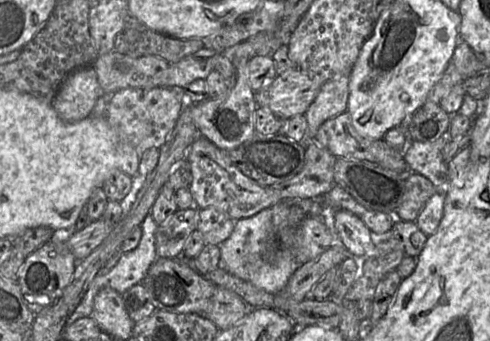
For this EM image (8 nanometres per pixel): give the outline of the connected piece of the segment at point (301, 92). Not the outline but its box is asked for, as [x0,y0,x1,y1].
[255,68,321,120]

